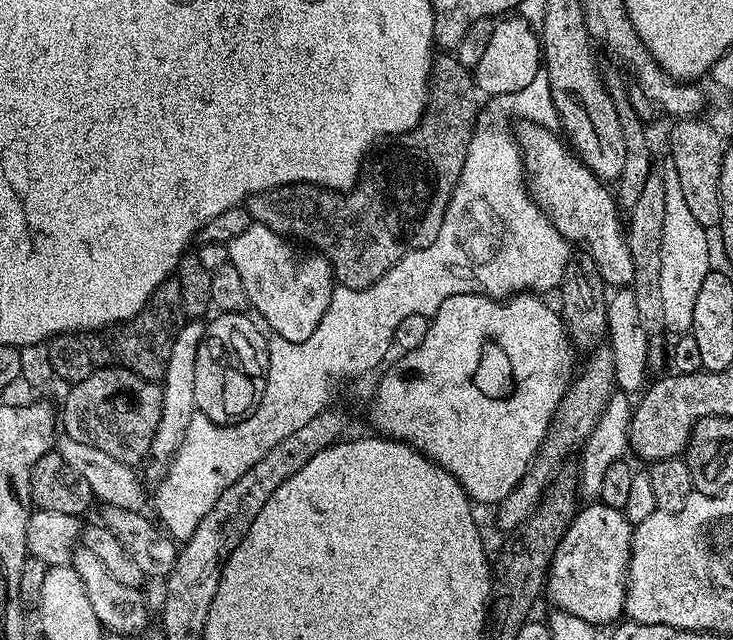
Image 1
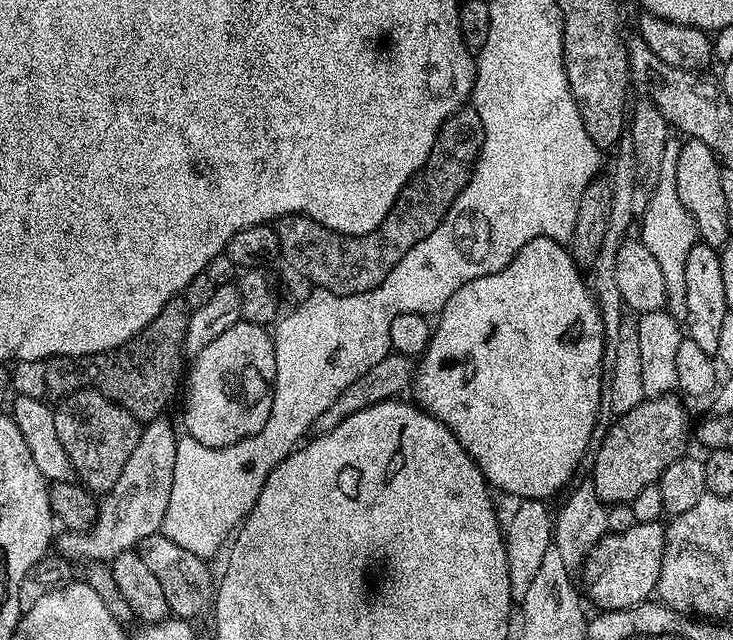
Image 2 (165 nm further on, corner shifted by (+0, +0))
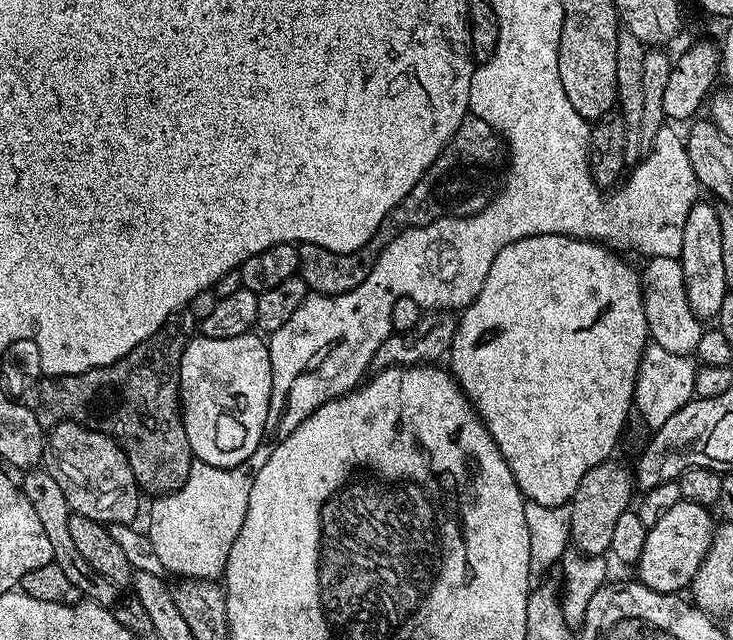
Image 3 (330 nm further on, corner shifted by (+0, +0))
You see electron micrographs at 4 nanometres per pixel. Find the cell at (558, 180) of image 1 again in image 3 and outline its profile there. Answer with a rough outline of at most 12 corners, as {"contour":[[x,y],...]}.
{"contour":[[677,258],[642,268],[651,343],[691,357],[705,332]]}

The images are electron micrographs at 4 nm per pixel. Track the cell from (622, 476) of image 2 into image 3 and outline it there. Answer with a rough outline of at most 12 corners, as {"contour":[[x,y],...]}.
{"contour":[[605,462],[586,470],[566,517],[586,556],[609,551],[629,511],[633,469]]}

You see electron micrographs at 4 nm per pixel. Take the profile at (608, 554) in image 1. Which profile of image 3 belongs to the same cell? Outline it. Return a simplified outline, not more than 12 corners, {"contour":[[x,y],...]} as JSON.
{"contour":[[680,500],[646,534],[639,583],[680,594],[717,521]]}

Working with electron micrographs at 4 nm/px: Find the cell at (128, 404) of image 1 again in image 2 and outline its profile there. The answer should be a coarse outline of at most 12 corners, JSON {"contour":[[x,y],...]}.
{"contour":[[94,388],[55,405],[79,483],[110,491],[142,424]]}

